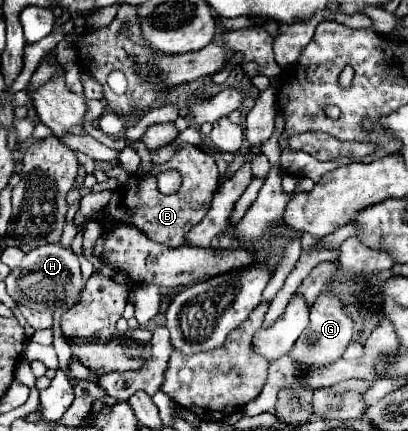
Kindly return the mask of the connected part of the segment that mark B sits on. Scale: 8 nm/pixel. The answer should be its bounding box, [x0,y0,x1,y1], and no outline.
[104,146,218,246]

